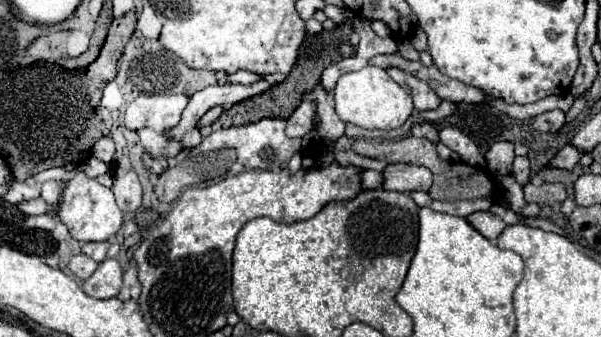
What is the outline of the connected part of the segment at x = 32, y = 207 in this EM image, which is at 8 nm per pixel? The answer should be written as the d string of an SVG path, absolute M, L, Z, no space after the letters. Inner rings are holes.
M36 198L36 200L26 200L24 204L16 204L16 208L18 208L22 214L34 214L34 216L40 216L40 214L44 214L46 210L50 210L52 206L44 204L42 198Z

